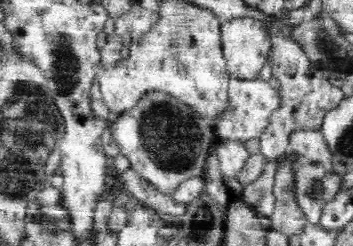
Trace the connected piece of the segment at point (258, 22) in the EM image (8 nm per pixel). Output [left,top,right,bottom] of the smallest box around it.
[220,16,277,80]

